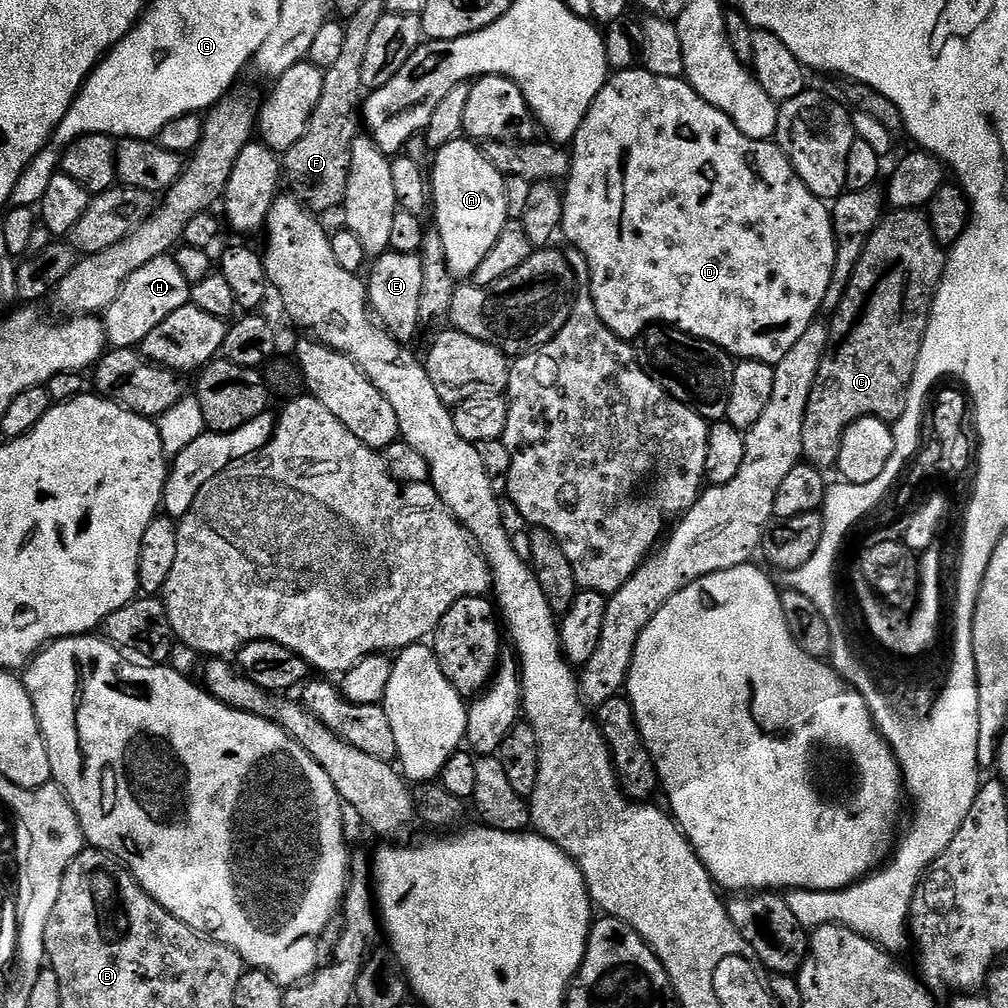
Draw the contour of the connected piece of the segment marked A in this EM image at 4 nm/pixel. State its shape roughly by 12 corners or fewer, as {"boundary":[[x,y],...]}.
{"boundary":[[481,145],[435,153],[430,208],[453,277],[470,278],[510,218]]}

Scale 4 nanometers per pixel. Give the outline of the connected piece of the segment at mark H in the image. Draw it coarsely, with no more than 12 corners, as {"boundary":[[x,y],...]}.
{"boundary":[[171,255],[130,274],[102,313],[108,344],[143,345],[186,306],[192,285]]}

